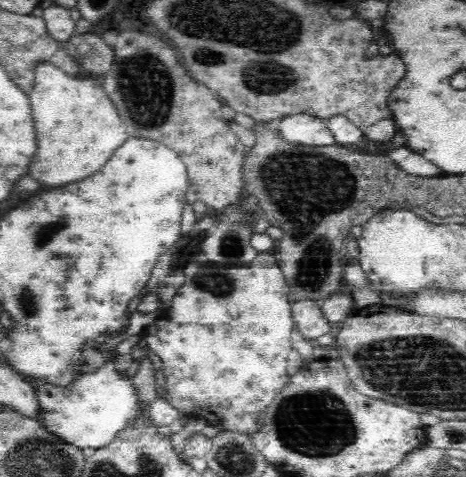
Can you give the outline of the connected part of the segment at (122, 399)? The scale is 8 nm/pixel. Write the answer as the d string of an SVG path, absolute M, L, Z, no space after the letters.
M109 356L107 362L104 362L100 369L93 374L72 374L72 378L69 378L67 383L54 383L47 379L37 379L32 384L34 399L36 399L35 420L41 424L44 430L48 430L48 433L75 445L80 450L106 446L116 436L116 432L120 432L123 424L128 419L134 418L136 410L138 410L131 380L119 376L114 368L114 358Z

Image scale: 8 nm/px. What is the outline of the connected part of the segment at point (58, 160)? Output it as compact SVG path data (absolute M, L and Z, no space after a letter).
M51 64L36 68L32 100L36 152L28 162L28 174L42 186L64 186L98 172L126 140L128 132L115 104L100 90L99 79L72 77Z

